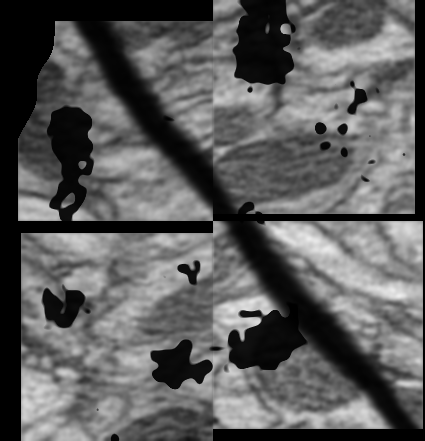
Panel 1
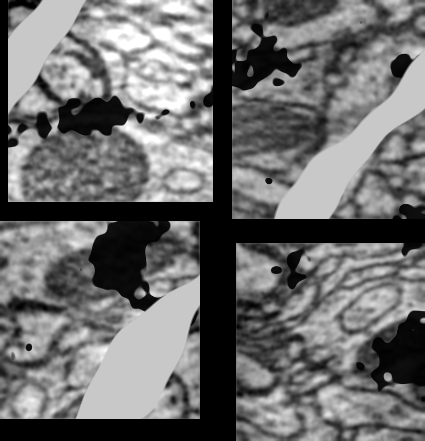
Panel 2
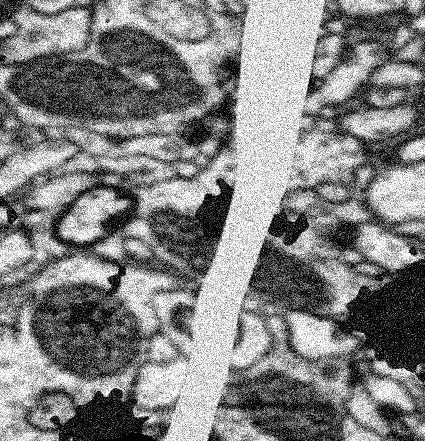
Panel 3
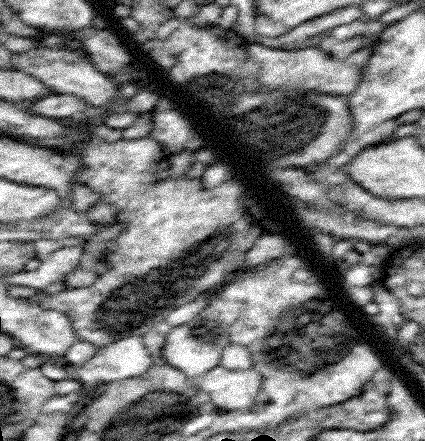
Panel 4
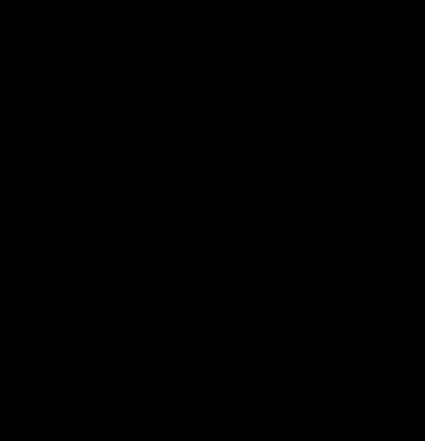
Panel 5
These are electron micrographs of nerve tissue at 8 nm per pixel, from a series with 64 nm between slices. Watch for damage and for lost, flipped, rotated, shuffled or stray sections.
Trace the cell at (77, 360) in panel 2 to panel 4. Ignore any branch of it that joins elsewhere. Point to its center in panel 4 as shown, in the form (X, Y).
(195, 347)

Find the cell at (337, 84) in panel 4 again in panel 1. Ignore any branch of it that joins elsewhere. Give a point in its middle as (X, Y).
(320, 112)

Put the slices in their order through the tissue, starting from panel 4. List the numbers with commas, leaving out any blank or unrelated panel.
4, 3, 1, 2

